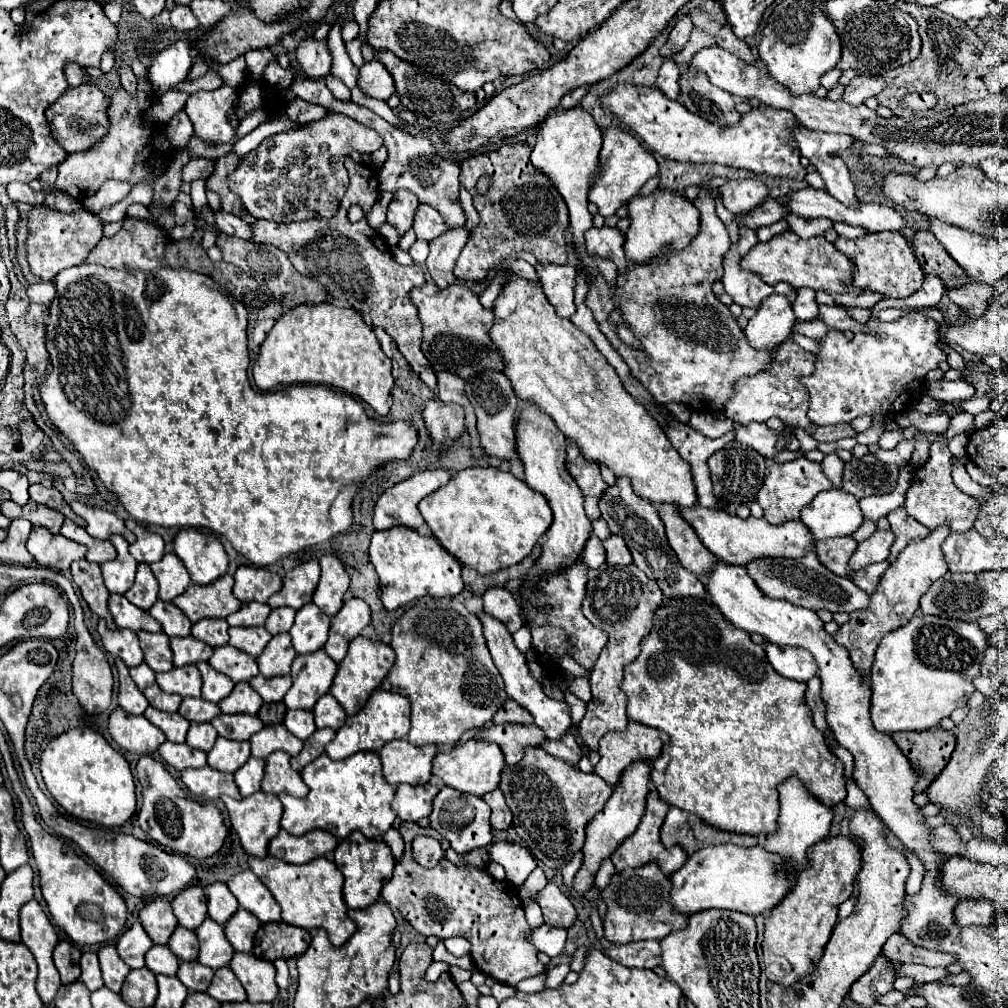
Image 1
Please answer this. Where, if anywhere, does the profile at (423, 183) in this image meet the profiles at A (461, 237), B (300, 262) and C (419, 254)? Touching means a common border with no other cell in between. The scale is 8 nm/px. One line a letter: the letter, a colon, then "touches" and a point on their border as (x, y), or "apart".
A: touches (457, 225)
B: touches (377, 180)
C: apart

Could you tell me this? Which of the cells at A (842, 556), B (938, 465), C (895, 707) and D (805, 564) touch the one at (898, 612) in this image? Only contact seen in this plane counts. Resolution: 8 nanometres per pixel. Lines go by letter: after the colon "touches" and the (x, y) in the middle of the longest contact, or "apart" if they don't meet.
A: apart
B: touches (941, 526)
C: touches (881, 640)
D: touches (863, 607)

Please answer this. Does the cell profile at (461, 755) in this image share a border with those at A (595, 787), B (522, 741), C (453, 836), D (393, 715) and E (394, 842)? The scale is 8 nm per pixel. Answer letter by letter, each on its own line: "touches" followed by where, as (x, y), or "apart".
A: touches (500, 774)
B: touches (497, 746)
C: touches (463, 792)
D: apart
E: apart

